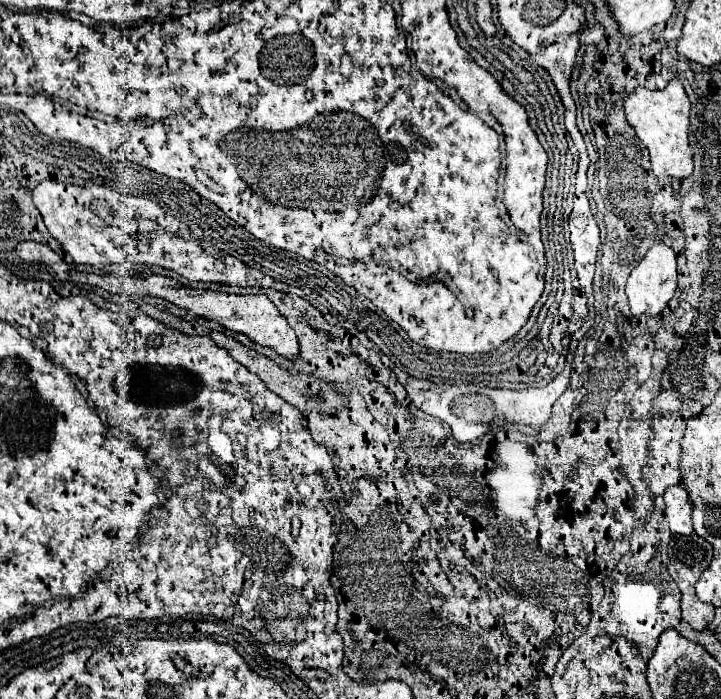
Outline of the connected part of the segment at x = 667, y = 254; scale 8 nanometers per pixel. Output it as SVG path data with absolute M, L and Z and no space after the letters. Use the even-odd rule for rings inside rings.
M664 243L652 245L644 255L644 259L638 263L638 267L632 269L626 283L626 295L632 315L660 315L668 305L668 301L674 297L676 287L678 287L678 273L674 251Z

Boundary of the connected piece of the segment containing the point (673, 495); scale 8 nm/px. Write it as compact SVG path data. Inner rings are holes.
M682 483L666 489L664 503L666 503L666 517L668 517L670 531L674 535L690 535L692 533L692 521L690 521L692 503Z

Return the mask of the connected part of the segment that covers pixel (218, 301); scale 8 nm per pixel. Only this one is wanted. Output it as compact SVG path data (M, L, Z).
M26 241L26 243L18 243L16 247L16 255L24 261L24 263L38 263L40 267L50 267L52 271L56 271L58 279L62 281L74 281L74 283L82 283L82 285L92 285L92 287L100 287L108 293L120 293L120 295L152 295L152 297L160 297L168 303L174 303L176 307L184 309L190 315L196 317L204 317L210 319L230 331L236 333L244 333L250 341L258 343L258 345L266 345L270 349L274 349L278 355L286 357L288 361L298 361L300 359L300 345L298 339L294 335L294 331L290 329L290 325L286 323L286 319L280 315L280 311L274 307L274 303L266 297L266 295L226 295L226 293L216 293L216 291L202 291L202 289L184 289L178 281L162 277L162 275L140 275L138 279L120 279L116 275L110 277L100 277L100 275L90 275L90 273L80 273L74 271L66 265L66 261L62 259L62 255L54 253L50 247L36 243L36 241Z

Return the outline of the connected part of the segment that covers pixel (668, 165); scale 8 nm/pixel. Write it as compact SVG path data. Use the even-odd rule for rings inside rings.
M672 79L664 91L650 89L634 89L624 97L624 113L626 121L634 127L638 139L650 151L652 173L656 177L676 177L686 179L692 175L692 147L688 143L688 117L690 117L690 101L678 79Z

